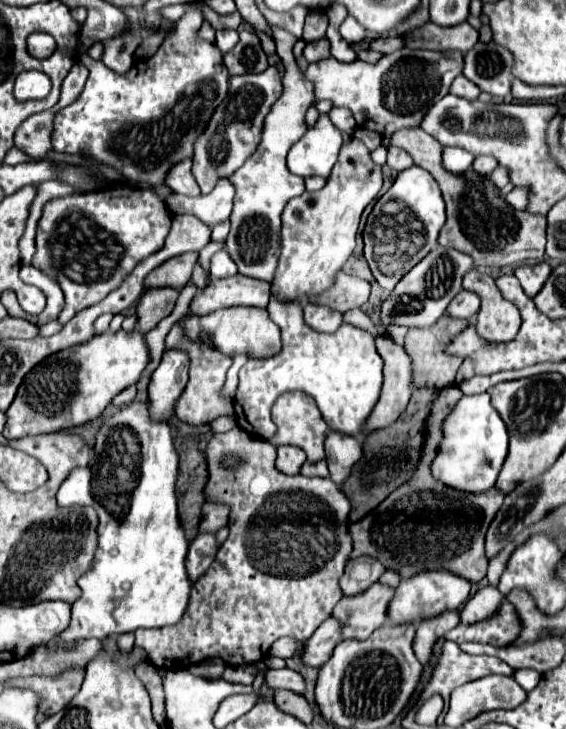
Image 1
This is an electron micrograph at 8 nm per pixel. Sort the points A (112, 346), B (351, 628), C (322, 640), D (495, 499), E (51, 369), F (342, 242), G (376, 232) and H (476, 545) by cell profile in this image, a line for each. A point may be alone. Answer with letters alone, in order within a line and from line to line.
A E
B
C
D H
F
G

